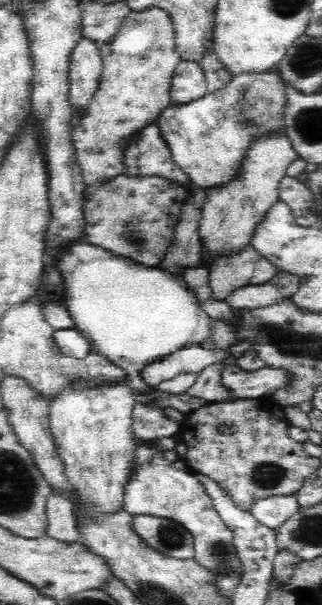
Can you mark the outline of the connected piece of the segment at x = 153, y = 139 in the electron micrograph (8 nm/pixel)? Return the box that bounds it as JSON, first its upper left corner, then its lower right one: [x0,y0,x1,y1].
[124,124,189,183]

